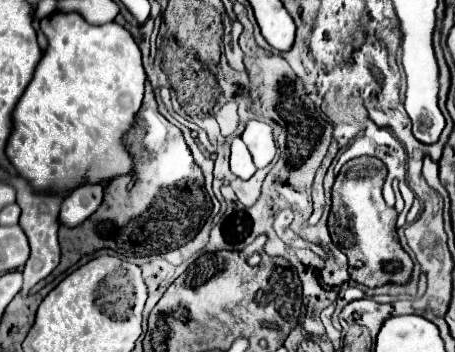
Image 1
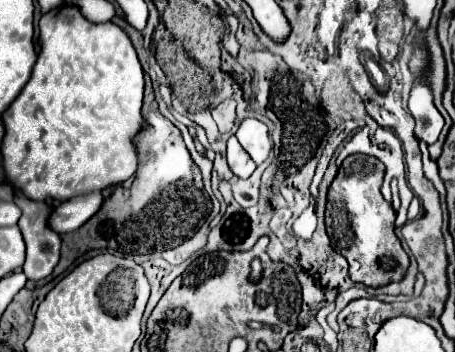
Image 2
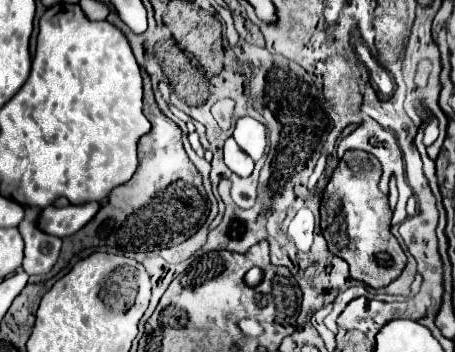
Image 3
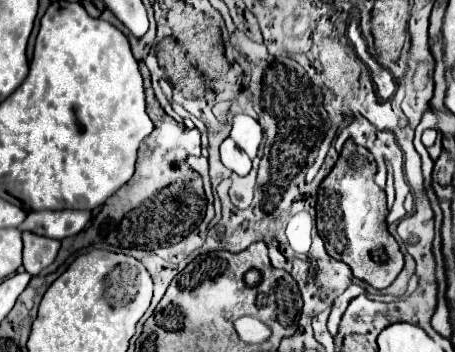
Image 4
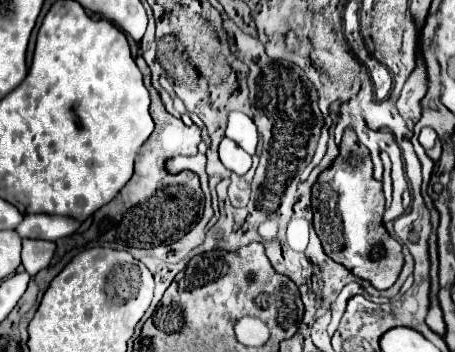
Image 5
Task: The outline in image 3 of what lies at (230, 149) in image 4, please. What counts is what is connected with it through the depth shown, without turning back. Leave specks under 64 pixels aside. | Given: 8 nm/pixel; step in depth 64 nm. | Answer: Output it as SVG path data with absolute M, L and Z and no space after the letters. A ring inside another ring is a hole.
M228 138L224 144L224 164L242 178L250 176L254 170L254 162L244 154L244 150L240 150L240 146L232 138Z

